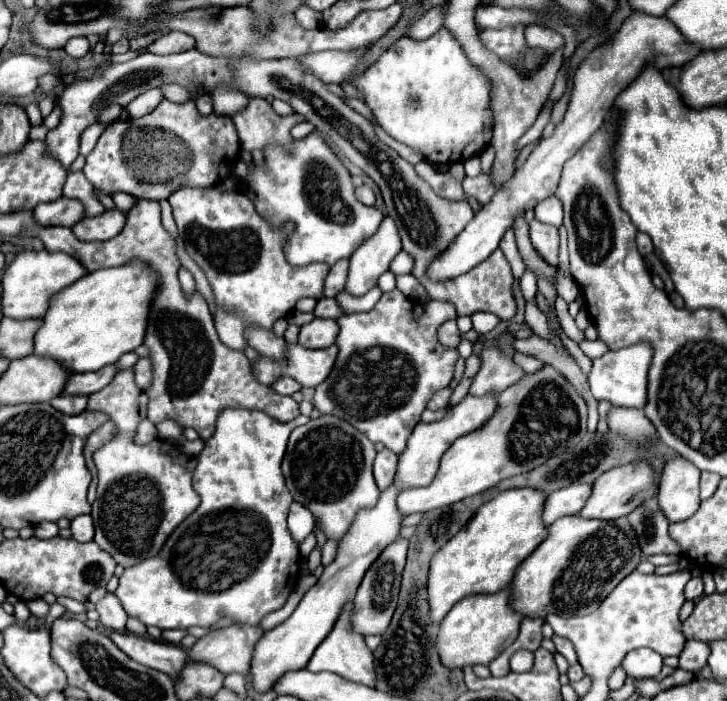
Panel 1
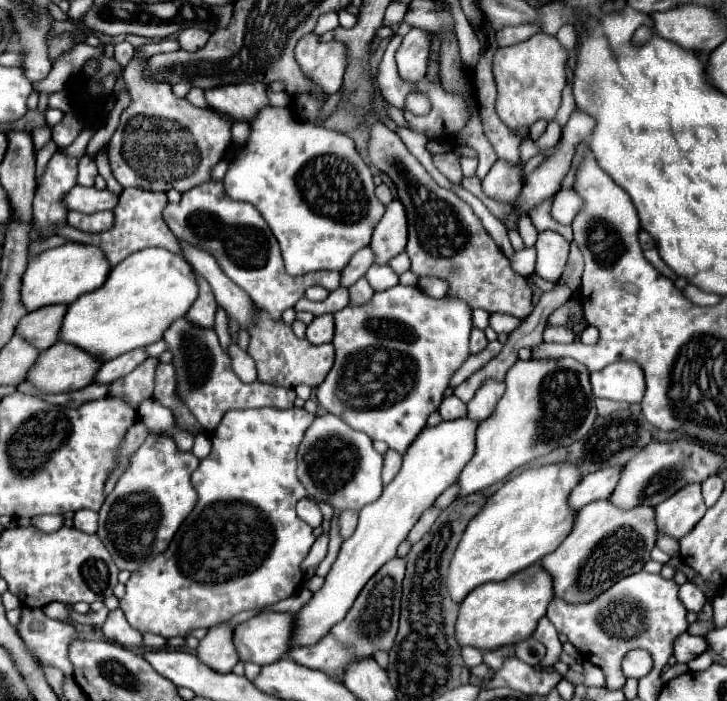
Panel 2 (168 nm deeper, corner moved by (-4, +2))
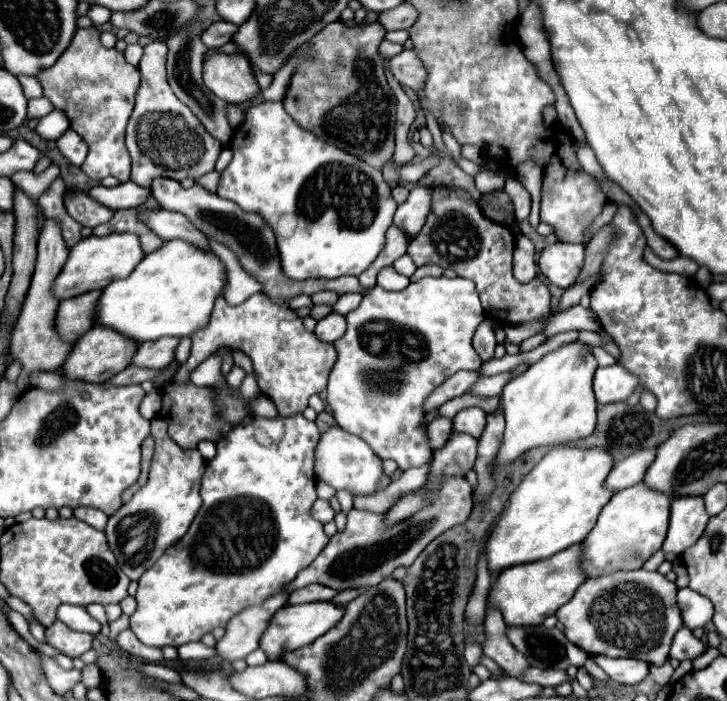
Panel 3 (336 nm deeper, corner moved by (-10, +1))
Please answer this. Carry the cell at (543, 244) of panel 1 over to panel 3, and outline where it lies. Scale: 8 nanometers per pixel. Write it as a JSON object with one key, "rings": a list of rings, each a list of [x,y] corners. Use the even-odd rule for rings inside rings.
{"rings":[[[556,241],[540,253],[538,267],[550,283],[566,289],[576,281],[576,275],[582,267],[582,259],[584,247],[580,243]]]}

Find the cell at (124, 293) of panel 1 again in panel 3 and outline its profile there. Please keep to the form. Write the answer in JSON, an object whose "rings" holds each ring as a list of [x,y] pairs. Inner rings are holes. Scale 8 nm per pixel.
{"rings":[[[166,241],[158,251],[148,253],[136,269],[120,281],[112,281],[98,299],[94,321],[126,335],[134,343],[160,337],[190,337],[210,319],[214,299],[226,287],[226,269],[214,253],[204,253],[188,243]]]}

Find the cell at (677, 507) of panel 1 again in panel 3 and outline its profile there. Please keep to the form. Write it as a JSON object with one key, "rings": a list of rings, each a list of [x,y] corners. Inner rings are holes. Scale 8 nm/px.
{"rings":[[[680,497],[672,501],[670,507],[670,527],[668,537],[662,545],[662,551],[670,551],[676,555],[682,555],[690,545],[694,545],[710,515],[704,507],[702,497]]]}

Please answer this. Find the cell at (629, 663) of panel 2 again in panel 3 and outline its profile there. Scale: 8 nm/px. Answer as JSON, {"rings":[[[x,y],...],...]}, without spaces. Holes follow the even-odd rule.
{"rings":[[[596,655],[594,661],[608,673],[612,681],[622,685],[640,683],[650,673],[650,665],[642,659],[612,659],[606,655]]]}

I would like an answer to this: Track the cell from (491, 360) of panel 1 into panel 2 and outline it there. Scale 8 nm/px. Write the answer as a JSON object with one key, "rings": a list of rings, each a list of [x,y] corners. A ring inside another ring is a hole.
{"rings":[[[486,382],[486,386],[482,386],[482,390],[478,390],[478,394],[468,402],[468,416],[478,424],[488,420],[494,414],[496,404],[504,394],[504,388],[504,382]]]}

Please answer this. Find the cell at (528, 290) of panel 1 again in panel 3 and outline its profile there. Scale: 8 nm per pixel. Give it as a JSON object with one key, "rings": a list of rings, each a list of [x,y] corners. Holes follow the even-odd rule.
{"rings":[[[520,235],[516,239],[516,249],[514,249],[514,275],[522,283],[532,281],[536,277],[536,247],[524,235]]]}

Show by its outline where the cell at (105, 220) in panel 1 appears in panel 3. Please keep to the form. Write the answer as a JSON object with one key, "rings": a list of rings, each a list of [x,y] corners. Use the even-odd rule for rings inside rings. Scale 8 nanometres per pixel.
{"rings":[[[78,191],[72,199],[64,199],[64,205],[66,205],[66,211],[72,219],[76,219],[80,225],[84,227],[96,227],[96,225],[102,225],[102,223],[108,223],[114,215],[112,209],[108,207],[102,207],[100,203],[92,201],[86,193]]]}

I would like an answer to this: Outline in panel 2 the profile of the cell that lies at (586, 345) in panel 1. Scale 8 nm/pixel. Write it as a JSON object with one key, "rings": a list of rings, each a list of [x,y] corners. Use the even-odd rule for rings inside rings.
{"rings":[[[546,326],[546,330],[544,330],[544,340],[546,342],[560,342],[560,344],[568,344],[568,342],[572,342],[576,336],[568,330],[568,328],[564,328],[564,326]]]}

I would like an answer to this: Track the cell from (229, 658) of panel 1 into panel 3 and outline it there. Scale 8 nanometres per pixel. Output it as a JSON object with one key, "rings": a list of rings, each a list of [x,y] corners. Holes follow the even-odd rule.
{"rings":[[[316,601],[316,603],[304,603],[304,605],[286,605],[274,613],[270,619],[264,635],[260,637],[260,649],[266,653],[268,661],[280,661],[280,657],[286,651],[294,651],[304,647],[306,643],[312,643],[320,635],[324,635],[328,629],[332,629],[344,615],[342,607],[332,605],[330,601]]]}

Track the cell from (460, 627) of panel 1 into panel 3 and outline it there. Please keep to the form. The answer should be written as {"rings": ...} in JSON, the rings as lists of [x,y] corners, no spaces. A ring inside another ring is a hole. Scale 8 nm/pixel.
{"rings":[[[572,545],[544,561],[532,561],[532,563],[516,565],[516,567],[510,567],[508,571],[502,571],[502,575],[498,575],[490,585],[486,605],[492,609],[498,609],[508,627],[542,625],[542,621],[548,615],[556,613],[564,603],[568,603],[572,593],[582,585],[584,575],[580,569],[578,555],[580,555],[580,547]]]}

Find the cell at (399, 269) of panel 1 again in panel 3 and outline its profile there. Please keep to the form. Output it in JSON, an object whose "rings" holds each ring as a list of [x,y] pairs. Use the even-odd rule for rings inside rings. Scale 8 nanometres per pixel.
{"rings":[[[402,255],[400,259],[396,259],[396,261],[392,263],[392,267],[394,267],[398,273],[406,275],[406,277],[412,277],[412,273],[416,271],[416,265],[414,265],[414,261],[412,261],[410,255]]]}

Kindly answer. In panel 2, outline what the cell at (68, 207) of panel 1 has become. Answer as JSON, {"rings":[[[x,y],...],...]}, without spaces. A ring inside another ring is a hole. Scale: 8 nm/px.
{"rings":[[[76,186],[74,190],[68,192],[64,198],[68,210],[78,210],[82,214],[94,214],[100,210],[112,210],[118,204],[118,194],[110,194],[110,190],[98,190],[94,186],[82,188]]]}

